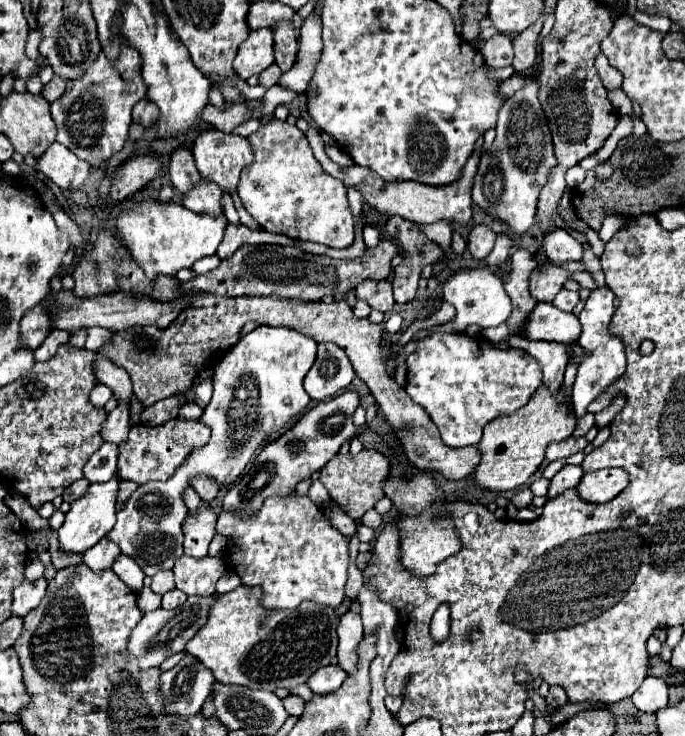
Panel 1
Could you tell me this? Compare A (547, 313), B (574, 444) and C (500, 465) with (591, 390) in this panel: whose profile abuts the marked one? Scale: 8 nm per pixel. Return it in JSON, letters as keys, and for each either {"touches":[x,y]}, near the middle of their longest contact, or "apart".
{"A":{"touches":[580,329]},"B":"apart","C":{"touches":[571,407]}}

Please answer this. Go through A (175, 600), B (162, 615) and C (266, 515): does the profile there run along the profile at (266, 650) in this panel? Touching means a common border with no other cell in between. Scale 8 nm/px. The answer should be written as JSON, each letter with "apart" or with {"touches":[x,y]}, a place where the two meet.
{"A":"apart","B":{"touches":[204,625]},"C":{"touches":[284,608]}}

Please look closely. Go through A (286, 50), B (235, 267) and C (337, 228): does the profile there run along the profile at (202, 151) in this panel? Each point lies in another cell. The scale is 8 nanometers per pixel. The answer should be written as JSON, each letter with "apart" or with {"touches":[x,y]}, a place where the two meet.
{"A":"apart","B":"apart","C":{"touches":[248,165]}}

